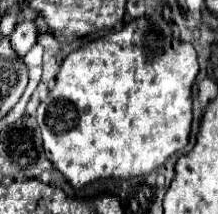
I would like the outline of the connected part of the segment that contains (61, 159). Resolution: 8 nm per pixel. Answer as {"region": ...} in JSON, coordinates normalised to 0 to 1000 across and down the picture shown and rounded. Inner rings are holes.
{"region":[[[748,79],[592,98],[555,145],[518,154],[509,182],[463,173],[390,201],[298,266],[252,407],[170,509],[216,743],[335,883],[372,883],[445,836],[683,818],[867,668],[876,416],[904,341],[913,294],[894,229],[812,192]]]}

